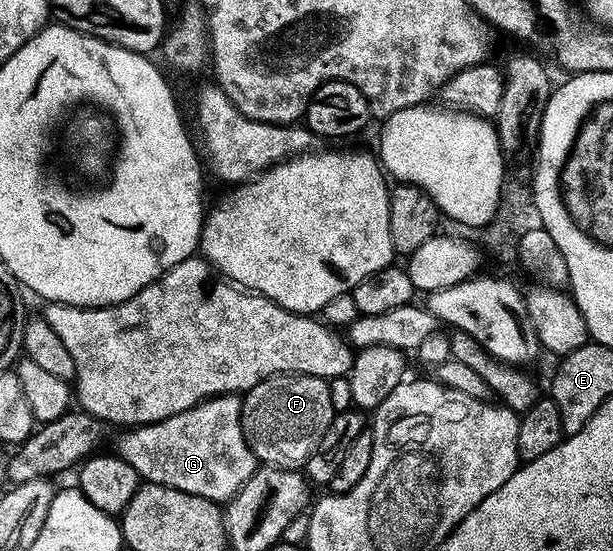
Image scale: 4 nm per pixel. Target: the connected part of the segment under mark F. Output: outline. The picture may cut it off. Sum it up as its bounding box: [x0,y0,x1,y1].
[243,371,335,463]

